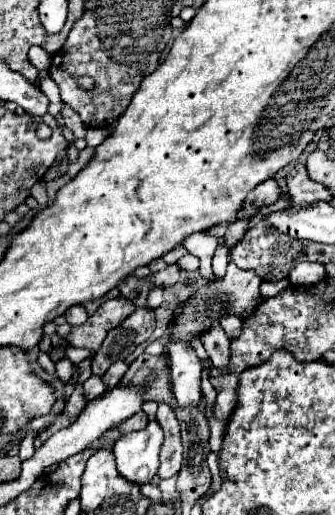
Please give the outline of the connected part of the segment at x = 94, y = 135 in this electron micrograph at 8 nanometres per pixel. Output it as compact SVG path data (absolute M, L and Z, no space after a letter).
M90 127L86 134L86 142L89 147L97 147L108 135L108 130L104 127Z

